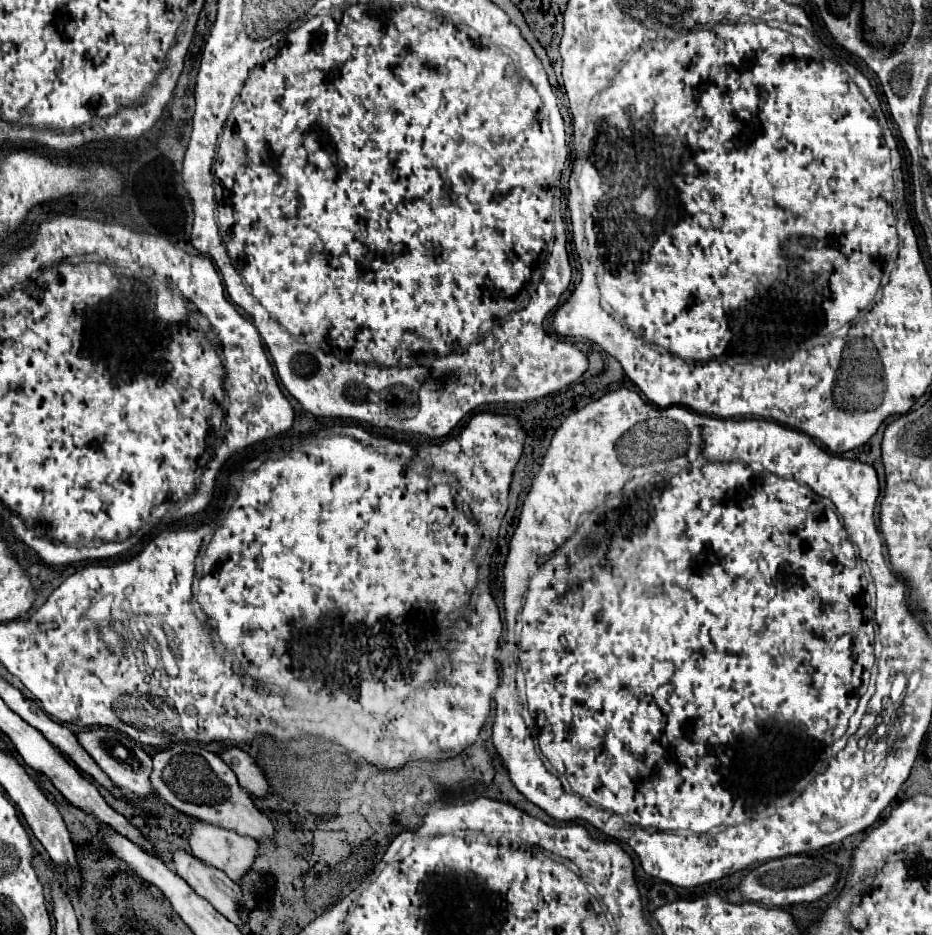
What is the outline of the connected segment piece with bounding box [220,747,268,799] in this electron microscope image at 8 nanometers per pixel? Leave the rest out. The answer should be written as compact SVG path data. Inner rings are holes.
M230 747L220 757L224 759L224 763L228 763L232 767L232 771L236 773L238 783L244 791L248 791L252 797L258 797L258 799L268 795L268 781L248 753Z

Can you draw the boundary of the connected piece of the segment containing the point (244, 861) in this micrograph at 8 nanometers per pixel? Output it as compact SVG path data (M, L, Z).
M196 821L192 825L190 847L198 859L224 871L240 885L258 857L258 845L252 837L242 837L204 821Z

